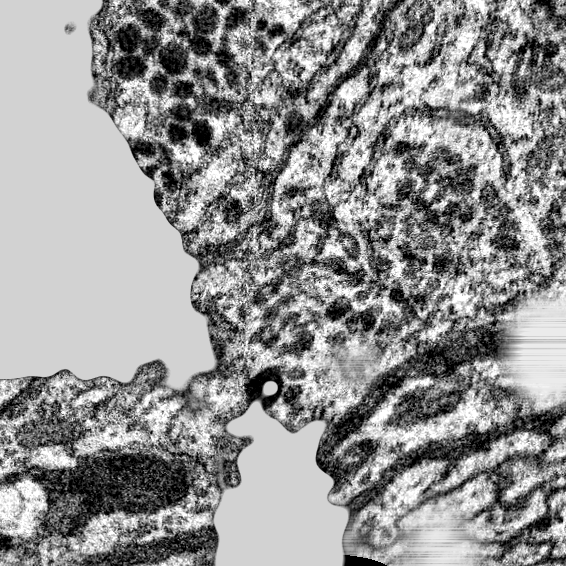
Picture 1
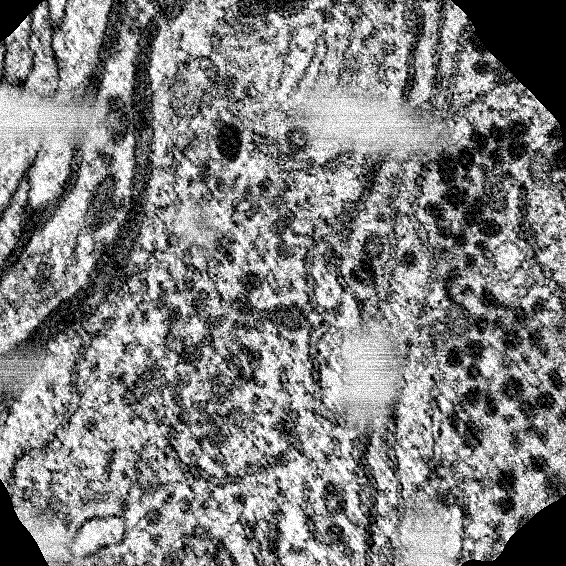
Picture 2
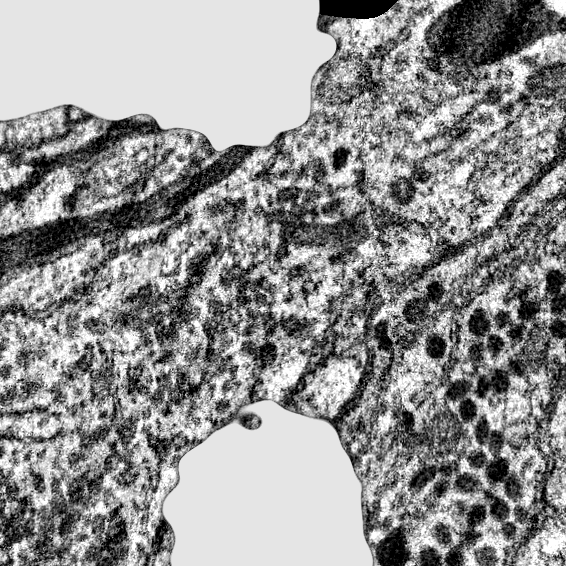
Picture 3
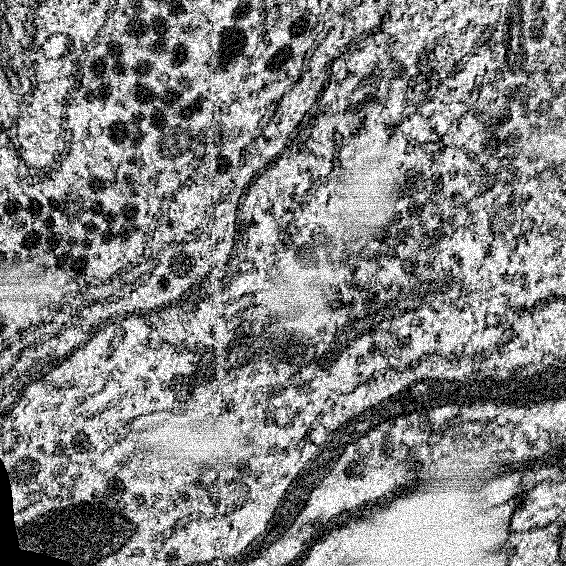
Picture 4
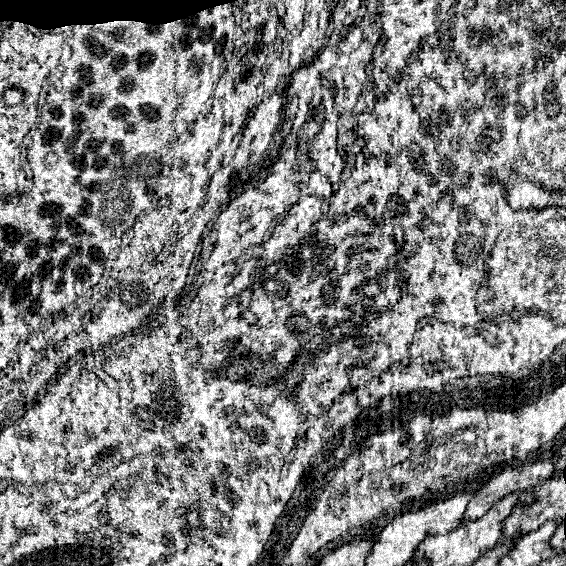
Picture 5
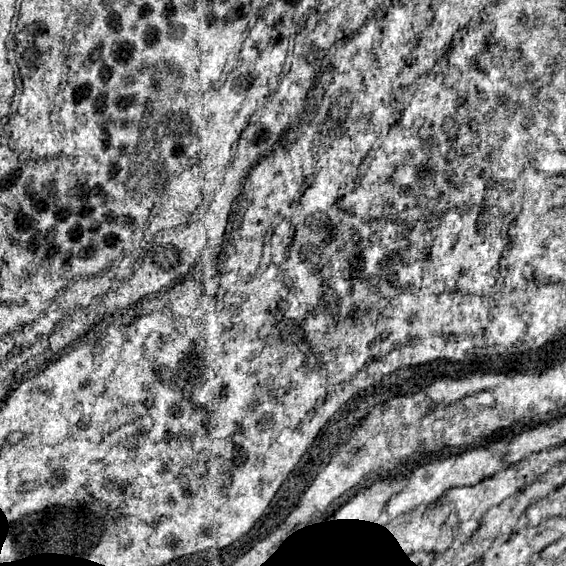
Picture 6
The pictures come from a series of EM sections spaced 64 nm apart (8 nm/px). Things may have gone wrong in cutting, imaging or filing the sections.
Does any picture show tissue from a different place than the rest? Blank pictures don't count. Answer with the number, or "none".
none

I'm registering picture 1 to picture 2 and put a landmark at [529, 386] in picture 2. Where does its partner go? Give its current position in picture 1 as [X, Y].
[189, 7]

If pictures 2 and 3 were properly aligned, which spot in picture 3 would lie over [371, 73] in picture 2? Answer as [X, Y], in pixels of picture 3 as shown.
[496, 167]

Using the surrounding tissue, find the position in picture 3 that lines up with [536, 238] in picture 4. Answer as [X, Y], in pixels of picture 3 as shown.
[69, 364]

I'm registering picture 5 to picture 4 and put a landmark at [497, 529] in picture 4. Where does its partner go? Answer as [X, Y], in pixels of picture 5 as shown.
[481, 537]

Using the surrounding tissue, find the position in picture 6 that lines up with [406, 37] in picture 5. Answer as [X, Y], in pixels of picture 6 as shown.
[452, 19]

